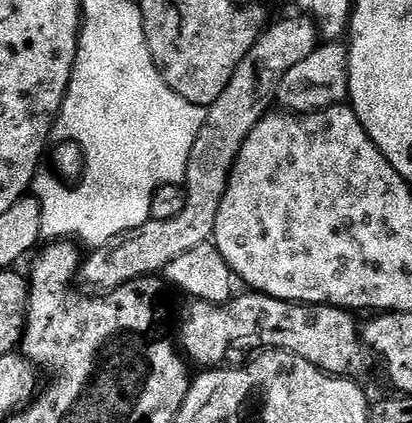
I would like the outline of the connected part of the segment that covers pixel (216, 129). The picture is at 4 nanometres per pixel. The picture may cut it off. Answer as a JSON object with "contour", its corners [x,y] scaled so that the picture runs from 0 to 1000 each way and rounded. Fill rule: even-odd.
{"contour":[[[721,38],[694,40],[667,59],[663,52],[636,71],[636,85],[612,121],[583,139],[583,158],[573,158],[553,206],[534,215],[534,234],[524,234],[524,243],[500,258],[495,300],[485,300],[485,319],[476,319],[476,338],[466,338],[466,366],[456,376],[447,499],[417,518],[354,522],[340,537],[267,563],[260,579],[235,582],[221,596],[228,600],[211,605],[194,629],[197,662],[209,662],[228,681],[221,686],[286,683],[294,674],[313,674],[318,664],[391,648],[403,626],[427,612],[427,603],[442,603],[466,584],[498,579],[517,563],[524,508],[534,508],[534,480],[544,470],[549,435],[592,329],[612,300],[621,300],[621,291],[631,291],[631,281],[658,265],[680,187],[689,187],[689,177],[699,177],[718,149],[748,139],[748,130],[757,130],[757,121],[777,104],[777,80],[760,40]]]}

